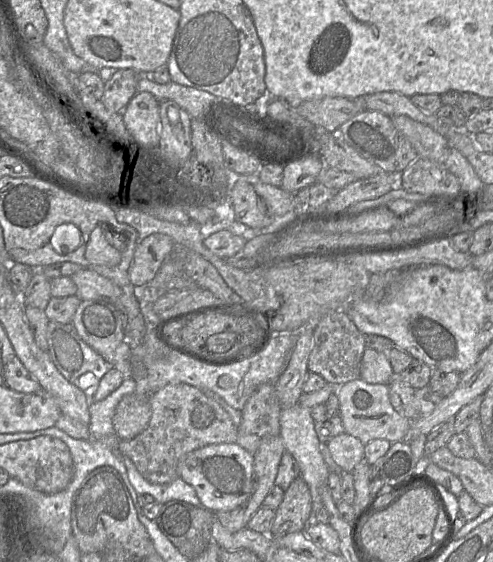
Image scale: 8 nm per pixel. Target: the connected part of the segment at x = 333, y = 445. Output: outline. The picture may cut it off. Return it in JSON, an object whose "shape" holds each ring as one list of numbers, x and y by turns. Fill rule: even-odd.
{"shape":[[347,433,335,436,327,443,331,459,342,472,353,472,365,457,365,446,358,438]]}

